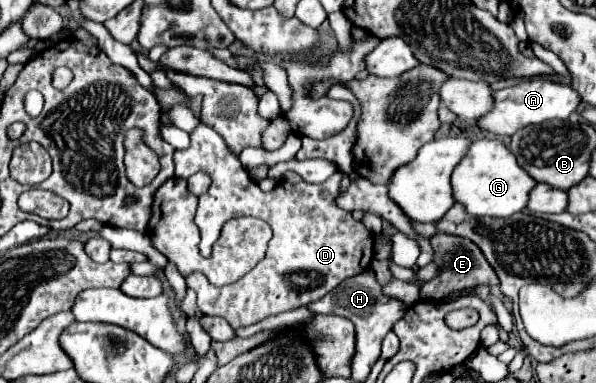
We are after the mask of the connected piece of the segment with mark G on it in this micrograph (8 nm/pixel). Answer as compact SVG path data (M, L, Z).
M476 140L472 142L464 160L456 166L452 186L456 200L462 202L475 218L508 218L526 208L528 194L532 186L536 186L536 180L518 166L514 154L500 140Z

